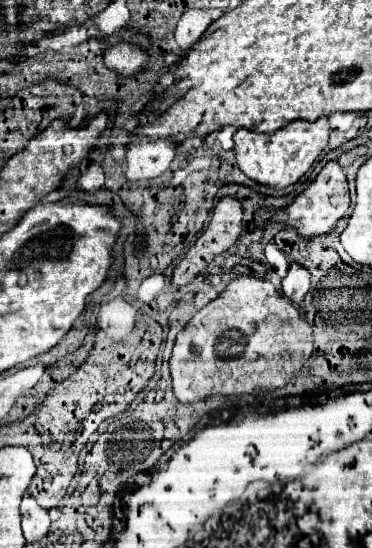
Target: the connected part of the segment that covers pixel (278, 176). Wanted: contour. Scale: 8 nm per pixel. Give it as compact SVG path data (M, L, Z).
M323 116L321 120L307 122L307 120L293 120L285 128L279 128L273 134L255 134L251 130L237 130L235 132L235 154L239 168L255 182L267 184L275 190L283 190L289 184L295 184L317 160L317 156L327 146L331 128L329 118Z

